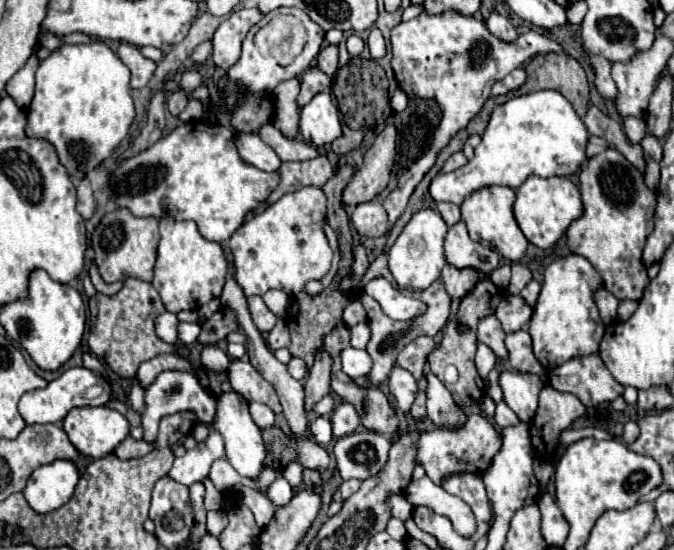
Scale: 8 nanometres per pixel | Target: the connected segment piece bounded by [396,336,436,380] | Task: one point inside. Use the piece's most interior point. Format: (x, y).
(413, 357)

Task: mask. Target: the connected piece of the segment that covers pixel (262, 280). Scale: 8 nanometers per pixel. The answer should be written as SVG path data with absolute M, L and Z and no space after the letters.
M306 186L292 194L284 194L262 214L244 222L228 240L234 256L236 284L246 296L266 294L276 288L288 296L296 296L310 280L320 280L332 262L332 248L324 234L326 194L322 188Z

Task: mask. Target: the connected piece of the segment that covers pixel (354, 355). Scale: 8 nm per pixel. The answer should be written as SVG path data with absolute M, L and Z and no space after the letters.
M346 348L342 352L342 370L350 378L360 378L368 376L372 370L372 358L368 356L366 350L356 350L356 348Z

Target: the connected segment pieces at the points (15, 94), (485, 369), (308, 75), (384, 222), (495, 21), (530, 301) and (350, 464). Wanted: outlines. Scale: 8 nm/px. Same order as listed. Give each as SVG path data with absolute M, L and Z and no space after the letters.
M32 54L22 70L18 70L12 80L6 86L6 92L16 100L16 104L22 110L28 110L32 96L34 96L34 72L40 66L40 60L36 54Z
M478 344L476 368L478 368L478 374L480 374L482 378L486 378L488 372L494 368L494 362L496 362L496 354L492 352L492 348L486 346L486 344Z
M316 66L308 68L300 76L300 82L302 82L302 90L298 94L298 106L304 106L306 102L310 102L312 96L316 96L318 92L326 92L330 88L330 78L322 74L322 70Z
M370 200L364 204L358 204L352 212L352 224L358 230L360 236L366 238L378 238L378 236L386 236L390 230L388 224L388 216L384 206L378 200Z
M492 12L490 18L486 20L486 28L490 30L492 36L496 36L498 40L502 42L514 42L518 38L518 32L516 28L508 22L508 18L500 16L498 12Z
M530 280L530 282L520 290L520 294L518 294L518 296L520 296L528 306L534 306L534 304L536 304L538 294L540 294L540 284L538 284L536 280Z
M368 430L360 434L348 434L344 438L338 438L334 444L336 468L342 480L366 480L382 470L388 460L388 450L390 440L384 434L374 434Z

